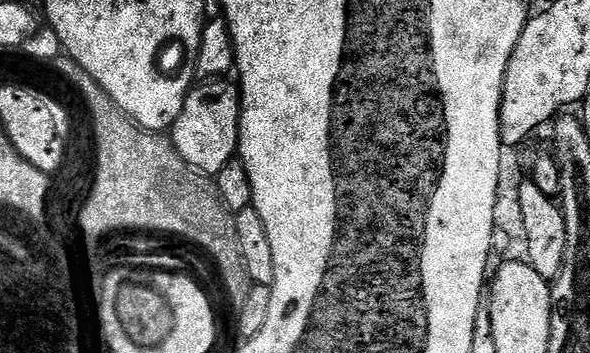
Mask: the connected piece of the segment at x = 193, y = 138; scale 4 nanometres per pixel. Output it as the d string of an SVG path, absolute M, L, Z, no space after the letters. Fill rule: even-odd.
M226 78L199 83L186 93L184 110L176 118L168 135L174 141L176 150L188 166L211 178L217 177L230 160L235 159L238 150L238 131L242 117L242 94L237 83Z

